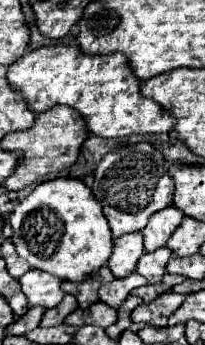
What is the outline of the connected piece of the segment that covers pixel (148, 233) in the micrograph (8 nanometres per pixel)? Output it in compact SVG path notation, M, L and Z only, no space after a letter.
M168 206L168 208L160 210L160 214L154 214L150 218L148 226L142 230L144 248L148 252L154 252L154 250L166 246L166 240L180 226L182 218L184 218L184 214L180 210L176 210L176 206Z

